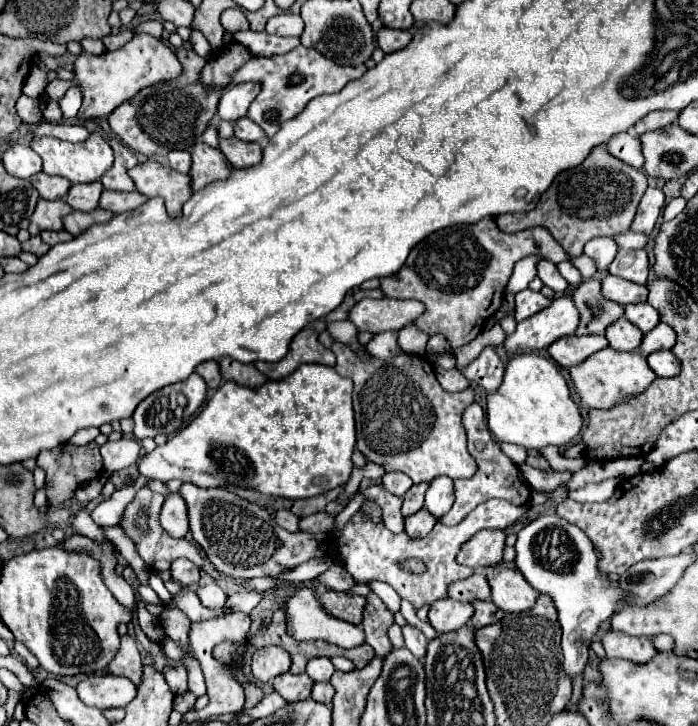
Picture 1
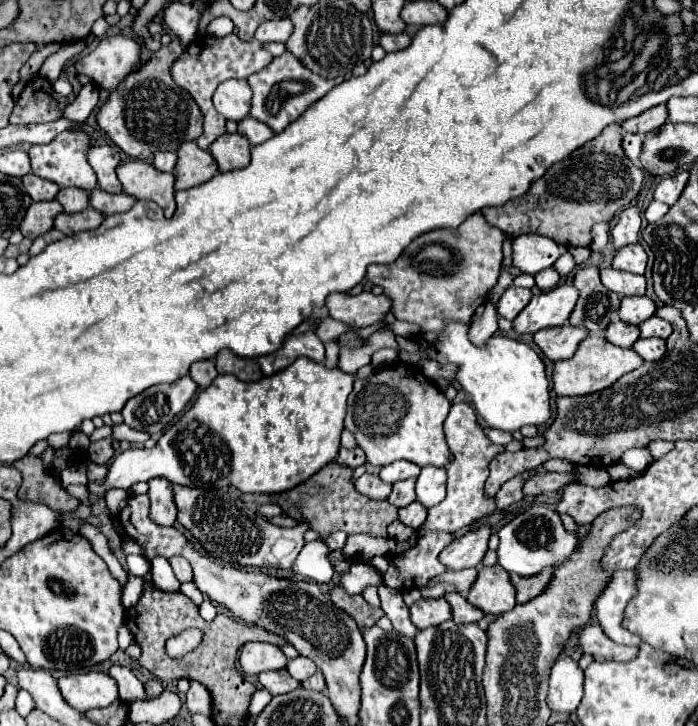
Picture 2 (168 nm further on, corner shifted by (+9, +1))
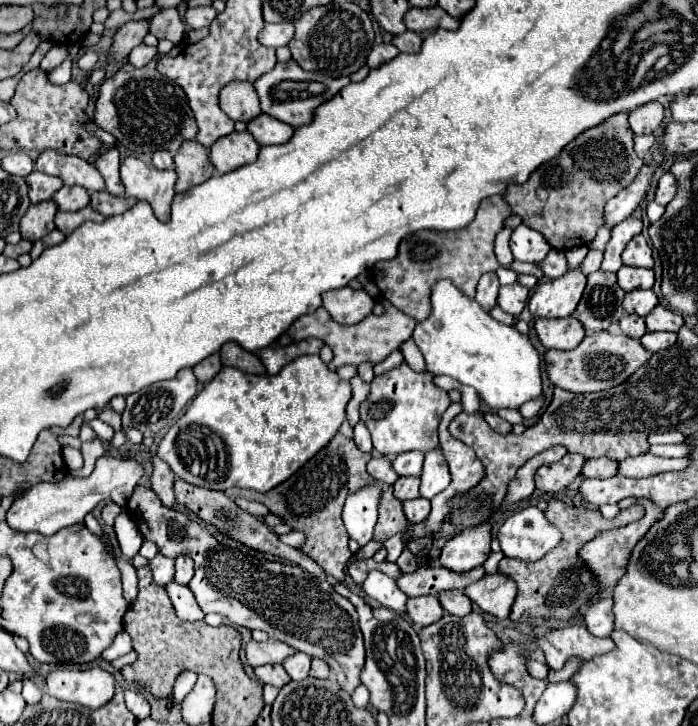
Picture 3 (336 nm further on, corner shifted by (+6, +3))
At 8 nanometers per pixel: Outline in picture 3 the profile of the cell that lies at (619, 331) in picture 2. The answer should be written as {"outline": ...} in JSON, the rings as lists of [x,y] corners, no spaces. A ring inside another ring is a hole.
{"outline":[[[624,314],[620,318],[620,328],[630,338],[642,338],[646,334],[644,318],[642,316],[636,316],[636,314]]]}

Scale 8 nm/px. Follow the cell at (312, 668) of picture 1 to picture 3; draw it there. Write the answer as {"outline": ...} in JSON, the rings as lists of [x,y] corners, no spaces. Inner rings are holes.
{"outline":[[[296,652],[290,658],[286,658],[282,666],[286,668],[286,672],[292,680],[304,680],[310,670],[310,656],[306,656],[304,652]]]}

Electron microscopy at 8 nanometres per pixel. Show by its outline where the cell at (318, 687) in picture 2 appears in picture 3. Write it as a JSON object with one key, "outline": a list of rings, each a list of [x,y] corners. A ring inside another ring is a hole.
{"outline":[[[312,658],[312,668],[310,668],[310,676],[314,678],[328,678],[330,674],[330,668],[324,660],[318,660],[318,658]]]}

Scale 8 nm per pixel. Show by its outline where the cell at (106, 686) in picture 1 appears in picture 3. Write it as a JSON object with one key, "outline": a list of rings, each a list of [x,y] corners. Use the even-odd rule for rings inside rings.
{"outline":[[[102,668],[52,670],[44,680],[50,696],[86,708],[100,708],[114,696],[114,678]]]}

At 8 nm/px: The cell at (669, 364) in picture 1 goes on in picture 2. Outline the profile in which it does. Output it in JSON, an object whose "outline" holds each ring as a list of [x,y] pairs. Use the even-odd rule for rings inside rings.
{"outline":[[[647,338],[647,340],[637,340],[633,344],[633,350],[647,362],[657,362],[665,354],[665,340],[661,338]]]}

